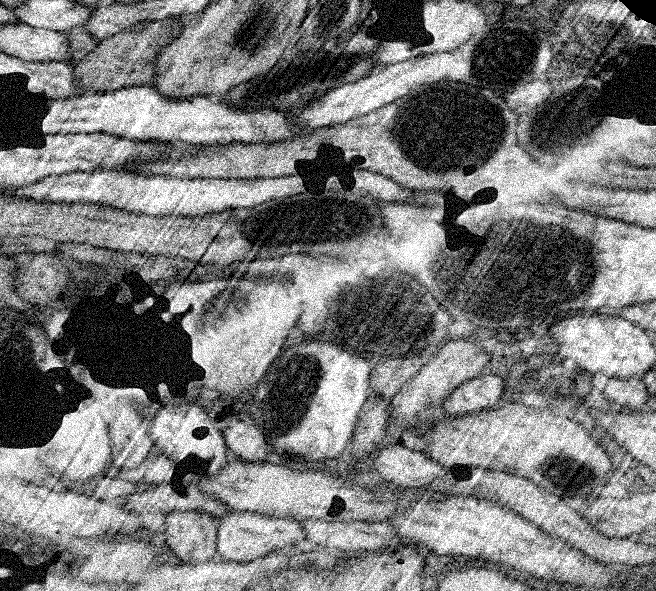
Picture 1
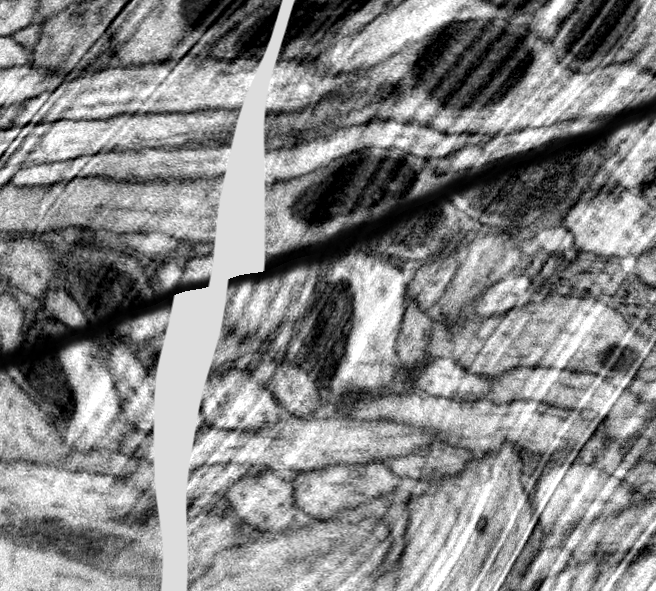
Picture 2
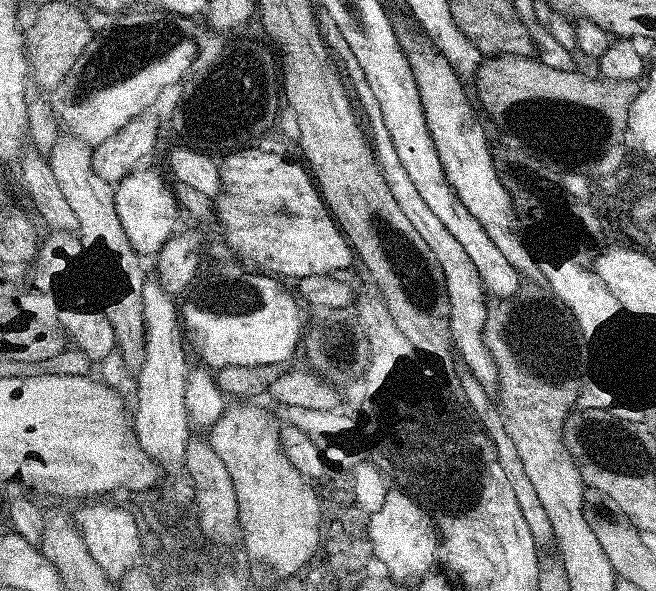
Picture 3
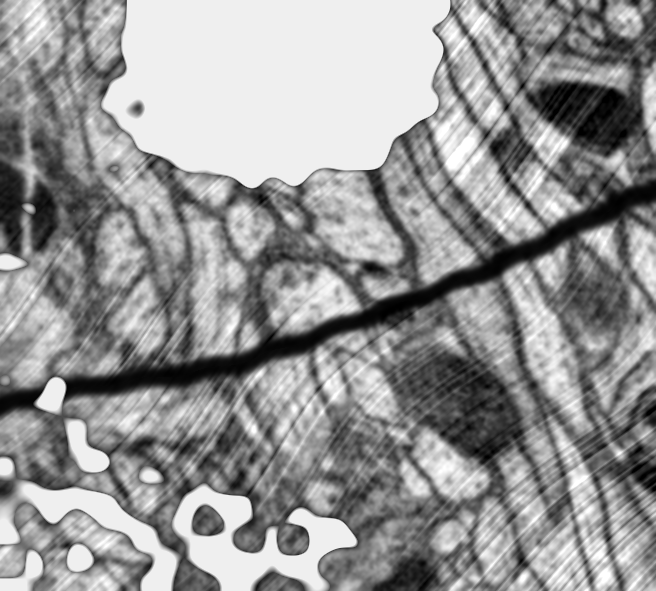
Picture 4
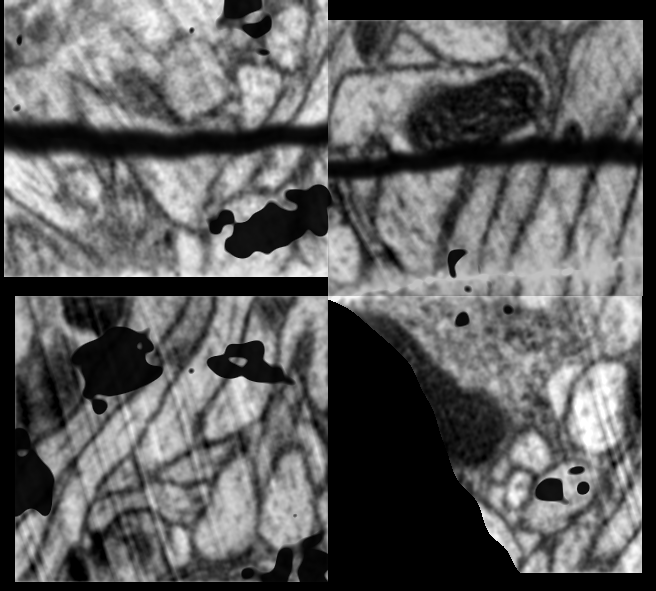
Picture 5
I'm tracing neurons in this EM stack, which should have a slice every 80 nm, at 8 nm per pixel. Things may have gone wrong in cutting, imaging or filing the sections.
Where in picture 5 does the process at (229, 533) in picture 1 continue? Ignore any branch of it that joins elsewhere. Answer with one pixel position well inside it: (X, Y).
(261, 90)

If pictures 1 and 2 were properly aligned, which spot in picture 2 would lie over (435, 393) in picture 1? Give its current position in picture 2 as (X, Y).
(469, 304)

